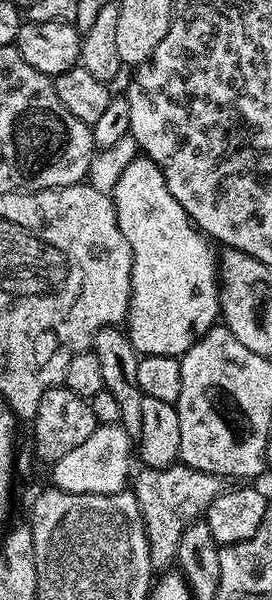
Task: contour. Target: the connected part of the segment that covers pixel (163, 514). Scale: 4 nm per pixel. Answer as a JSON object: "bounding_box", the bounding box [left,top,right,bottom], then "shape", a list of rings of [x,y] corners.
{"bounding_box":[132,463,224,571],"shape":[[[175,463],[163,469],[139,468],[132,481],[132,491],[138,500],[148,551],[155,570],[166,571],[175,564],[180,535],[193,521],[205,514],[207,507],[224,491],[223,478],[196,471],[192,467]]]}

